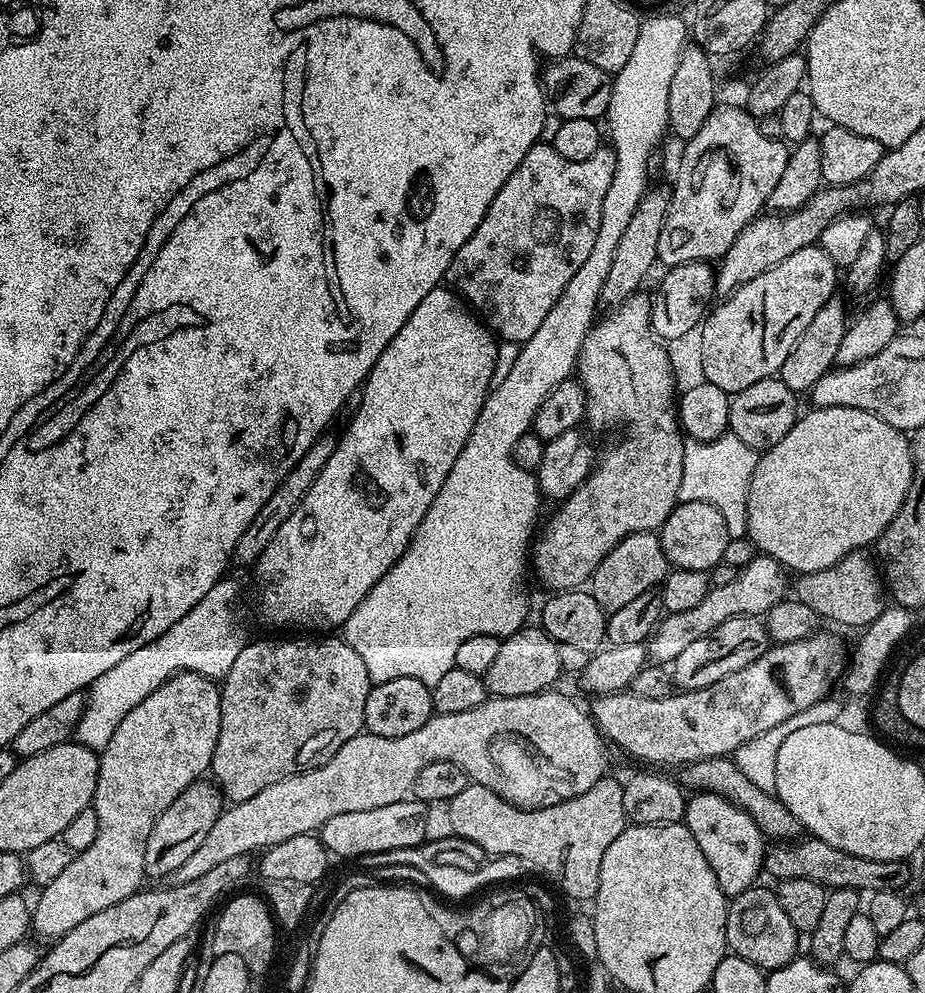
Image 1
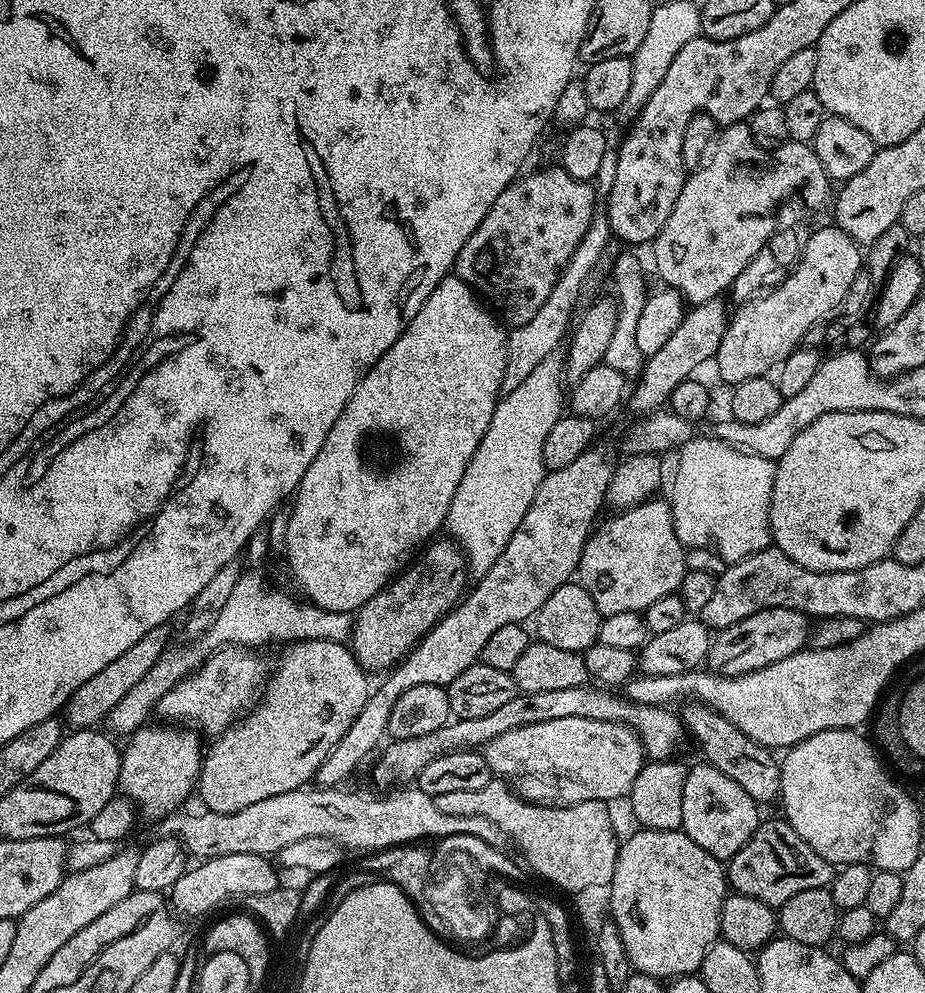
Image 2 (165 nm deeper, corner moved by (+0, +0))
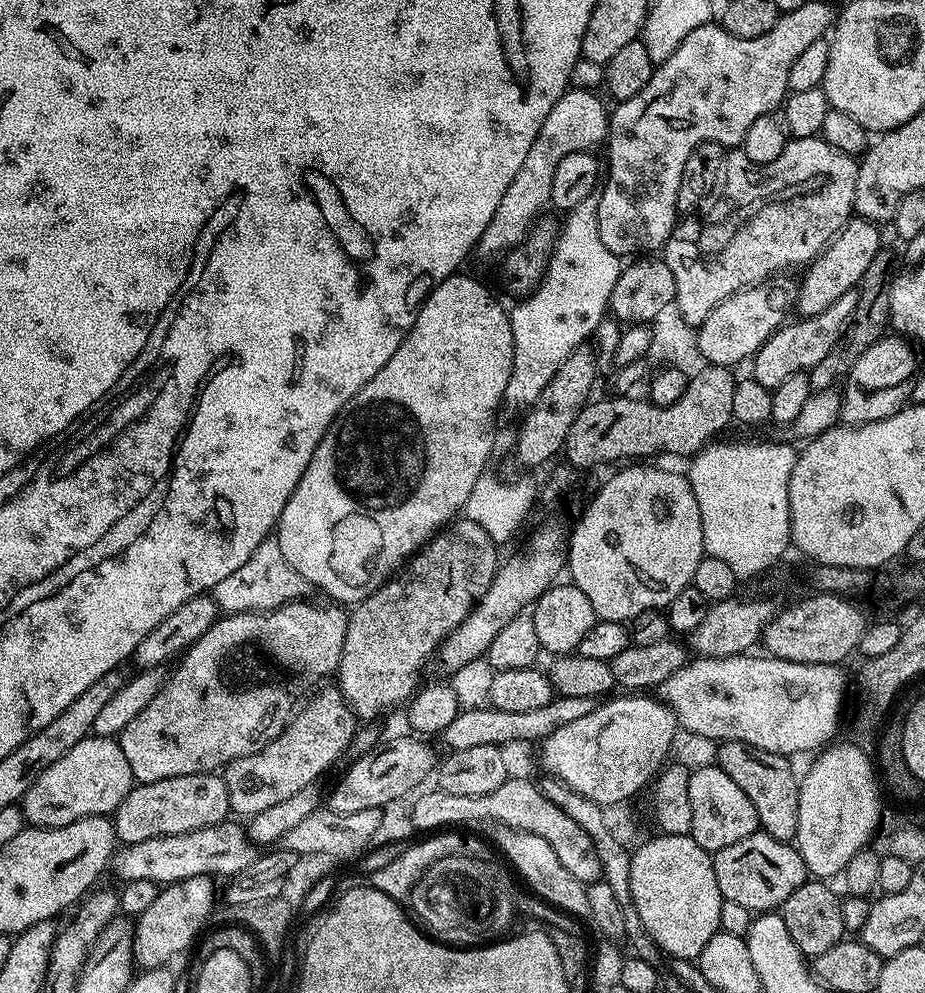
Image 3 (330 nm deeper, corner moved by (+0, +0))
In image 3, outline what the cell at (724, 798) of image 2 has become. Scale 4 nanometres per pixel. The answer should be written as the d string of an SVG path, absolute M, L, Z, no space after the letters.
M717 766L693 768L691 773L690 810L694 822L690 835L694 838L694 842L698 842L698 846L715 854L726 850L726 846L734 846L734 842L742 842L742 838L757 832L761 827L758 810L730 775Z

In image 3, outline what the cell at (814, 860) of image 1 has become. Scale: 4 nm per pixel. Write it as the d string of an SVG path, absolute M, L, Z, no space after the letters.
M757 830L742 842L726 846L726 850L715 853L714 878L718 878L718 890L725 900L738 902L754 914L763 914L779 909L781 904L810 878L810 873L802 854L795 843L779 840L763 830Z

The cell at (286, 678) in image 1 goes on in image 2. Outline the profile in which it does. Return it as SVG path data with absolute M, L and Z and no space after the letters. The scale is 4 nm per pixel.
M300 640L296 644L287 645L283 650L285 652L277 658L276 669L273 670L268 685L267 680L263 685L255 707L245 711L239 719L219 733L213 739L216 741L209 748L207 745L203 753L198 796L200 792L200 800L204 803L201 805L207 811L234 814L238 810L246 810L246 806L254 806L254 802L274 798L274 794L286 794L290 790L305 787L315 777L322 762L326 762L330 750L338 746L338 738L350 730L354 718L358 718L358 713L362 711L362 706L366 706L370 695L370 676L358 663L347 643Z

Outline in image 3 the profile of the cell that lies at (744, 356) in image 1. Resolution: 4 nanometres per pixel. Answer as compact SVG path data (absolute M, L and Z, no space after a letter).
M863 218L849 220L841 232L828 243L827 248L807 265L808 273L800 284L800 296L798 292L801 317L811 318L822 314L822 310L834 306L844 294L859 285L861 278L866 274L866 266L870 266L874 254L882 251L880 232L876 228L879 227L871 220Z

